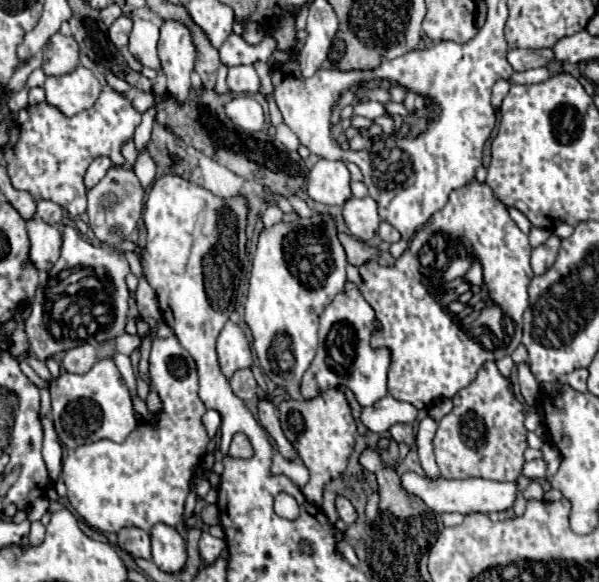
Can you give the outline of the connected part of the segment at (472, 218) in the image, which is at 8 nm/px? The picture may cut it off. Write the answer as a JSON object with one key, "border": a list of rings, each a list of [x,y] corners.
{"border":[[[471,180],[469,184],[451,192],[449,202],[443,210],[435,212],[429,220],[433,232],[449,234],[451,238],[463,240],[467,252],[471,252],[483,266],[483,280],[489,282],[491,300],[503,310],[505,326],[517,326],[517,346],[521,344],[521,322],[523,312],[529,306],[527,284],[531,282],[531,246],[529,238],[517,228],[509,210],[497,200],[487,184]]]}

